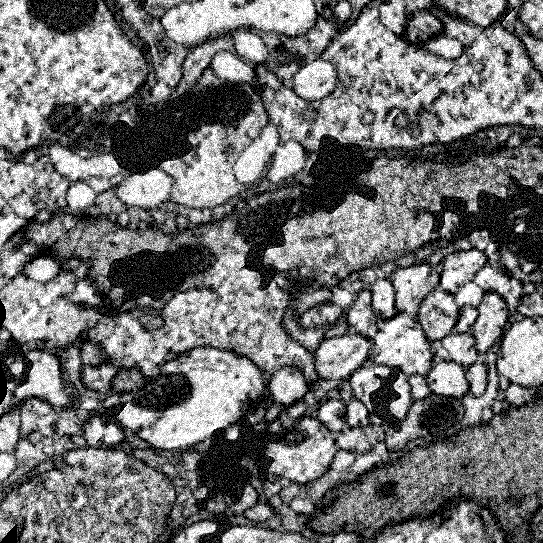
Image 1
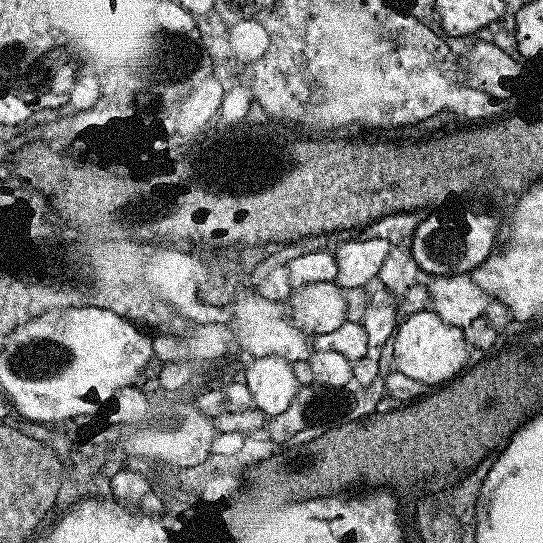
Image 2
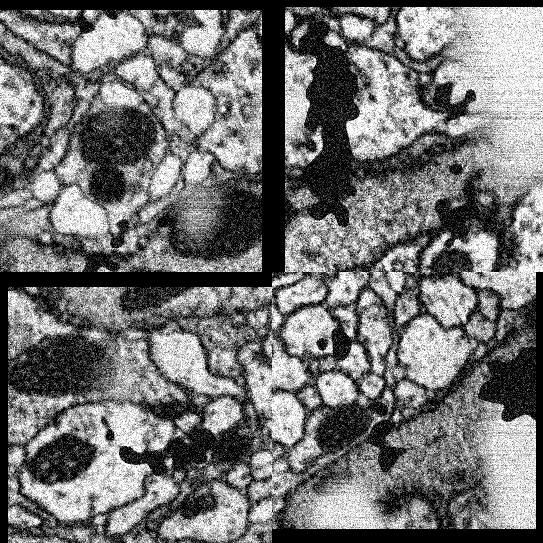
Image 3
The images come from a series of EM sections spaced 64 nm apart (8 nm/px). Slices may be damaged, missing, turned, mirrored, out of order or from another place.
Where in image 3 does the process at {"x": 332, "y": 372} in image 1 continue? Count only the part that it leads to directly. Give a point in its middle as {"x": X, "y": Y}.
{"x": 223, "y": 414}

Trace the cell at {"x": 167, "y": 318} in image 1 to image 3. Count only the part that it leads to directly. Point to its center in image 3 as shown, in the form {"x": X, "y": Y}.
{"x": 62, "y": 372}

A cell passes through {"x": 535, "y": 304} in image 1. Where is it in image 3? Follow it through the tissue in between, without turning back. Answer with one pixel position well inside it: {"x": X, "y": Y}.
{"x": 408, "y": 307}

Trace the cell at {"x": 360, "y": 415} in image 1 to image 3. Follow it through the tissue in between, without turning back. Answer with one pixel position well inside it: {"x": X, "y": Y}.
{"x": 264, "y": 465}

